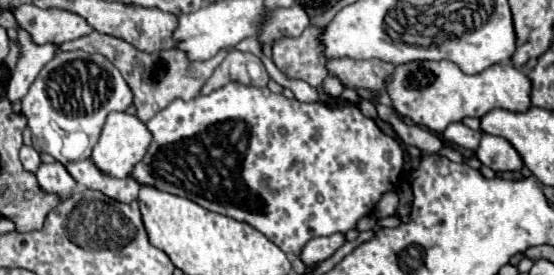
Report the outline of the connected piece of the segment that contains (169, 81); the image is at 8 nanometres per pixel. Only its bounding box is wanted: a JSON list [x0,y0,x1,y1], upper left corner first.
[59,32,225,122]

